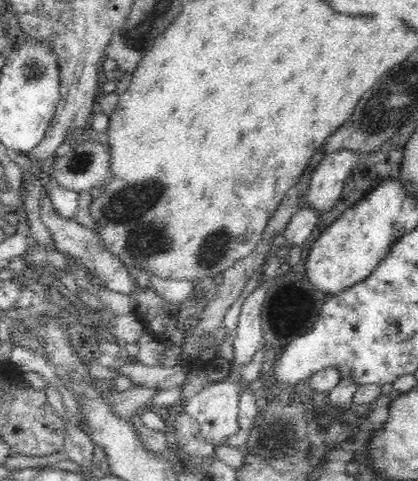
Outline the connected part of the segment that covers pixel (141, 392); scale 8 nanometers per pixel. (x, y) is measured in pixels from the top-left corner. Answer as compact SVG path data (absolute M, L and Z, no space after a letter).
M135 384L125 391L113 393L110 398L106 399L110 401L116 415L132 418L149 405L156 394L158 394L158 389Z

